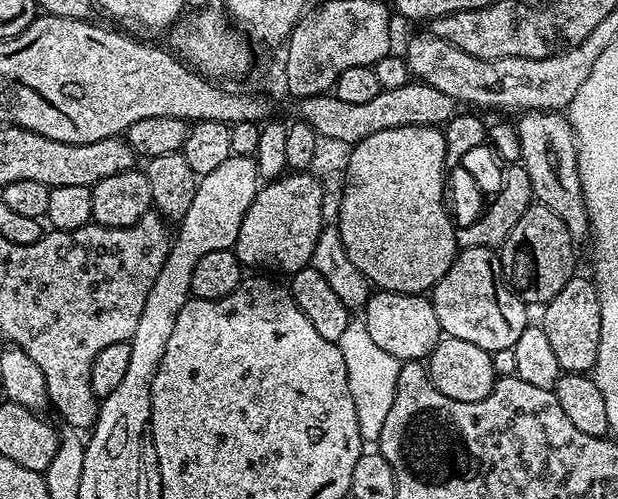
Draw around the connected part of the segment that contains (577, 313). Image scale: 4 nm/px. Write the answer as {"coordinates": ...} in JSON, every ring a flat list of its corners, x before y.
{"coordinates":[[581,273,574,274,573,278,551,297,551,301,544,304,545,311,539,319,539,325,543,333,547,333,547,342,555,353,555,361,559,361,562,372,565,373,589,373,595,365,595,357,599,357,599,293,592,278,581,276]]}

